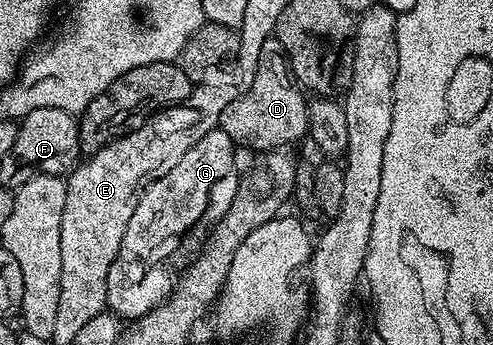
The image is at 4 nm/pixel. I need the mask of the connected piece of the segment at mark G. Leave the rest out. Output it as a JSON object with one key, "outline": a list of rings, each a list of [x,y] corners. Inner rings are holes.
{"outline":[[[220,128],[207,132],[200,138],[159,180],[150,182],[147,189],[138,197],[137,207],[131,216],[131,224],[127,224],[127,232],[123,232],[123,244],[119,248],[119,256],[111,264],[111,272],[107,272],[106,307],[122,320],[136,320],[161,305],[173,291],[179,277],[179,271],[200,251],[210,230],[231,208],[231,200],[235,200],[239,170],[237,174],[237,158],[233,155],[235,143],[227,132]]]}

